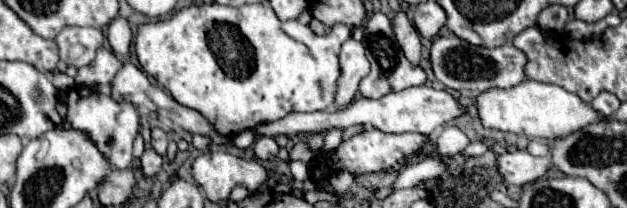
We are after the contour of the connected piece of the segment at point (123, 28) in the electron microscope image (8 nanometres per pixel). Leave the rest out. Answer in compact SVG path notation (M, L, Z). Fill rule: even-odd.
M114 18L108 26L108 42L118 56L126 56L132 44L132 30L126 18Z

